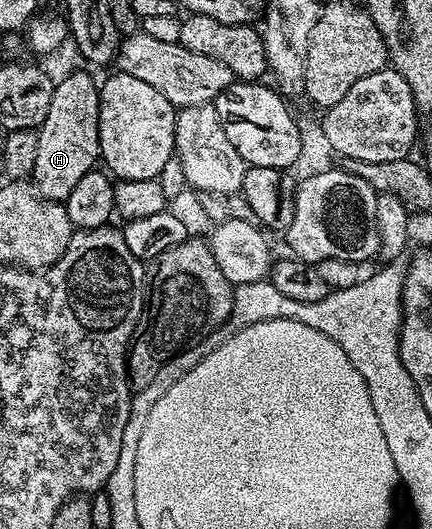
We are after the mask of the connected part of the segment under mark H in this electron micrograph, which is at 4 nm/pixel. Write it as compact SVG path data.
M78 70L59 81L54 87L52 108L44 116L38 127L36 144L36 164L32 175L32 185L42 197L50 202L65 203L66 198L76 188L76 183L89 170L95 169L100 158L98 149L98 96L99 83L84 71Z

